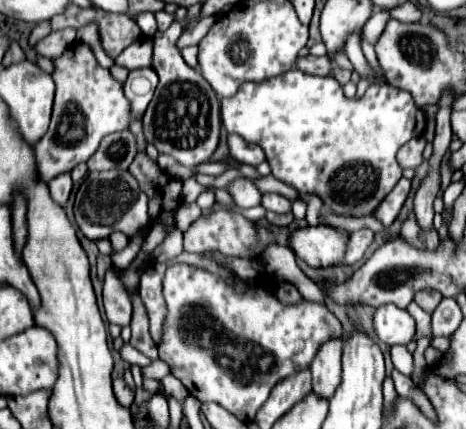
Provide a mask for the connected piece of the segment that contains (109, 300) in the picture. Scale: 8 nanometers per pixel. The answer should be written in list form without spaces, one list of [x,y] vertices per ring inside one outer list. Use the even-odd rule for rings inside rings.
[[[110,269],[104,279],[104,311],[110,323],[130,325],[132,319],[132,303],[126,295],[122,281],[118,279],[118,271]]]

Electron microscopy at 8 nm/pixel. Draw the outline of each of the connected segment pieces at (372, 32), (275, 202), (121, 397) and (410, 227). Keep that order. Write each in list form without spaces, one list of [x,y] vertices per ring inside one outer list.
[[[376,11],[370,19],[368,19],[368,23],[364,25],[364,35],[366,35],[366,39],[374,45],[376,43],[376,39],[380,37],[380,33],[384,31],[384,27],[386,27],[386,23],[388,23],[388,19],[390,19],[390,13],[384,13],[384,11]]]
[[[264,193],[262,195],[262,207],[266,211],[274,211],[274,213],[290,213],[292,203],[278,193]]]
[[[114,379],[114,393],[116,393],[116,399],[120,401],[120,405],[124,405],[124,407],[132,405],[134,391],[128,389],[128,385],[124,383],[124,379]]]
[[[410,213],[410,215],[402,221],[400,233],[402,233],[402,237],[404,237],[410,245],[414,245],[414,247],[418,247],[418,249],[428,249],[428,251],[432,251],[432,249],[438,245],[438,239],[440,239],[436,229],[428,229],[428,231],[422,229],[422,227],[418,225],[414,213]]]

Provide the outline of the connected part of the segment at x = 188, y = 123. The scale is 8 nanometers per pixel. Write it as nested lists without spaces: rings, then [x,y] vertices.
[[[174,23],[164,31],[154,35],[154,63],[152,67],[158,73],[156,93],[142,117],[144,137],[160,153],[172,155],[180,165],[194,167],[210,159],[220,141],[220,101],[216,91],[208,81],[192,67],[186,65],[180,51],[176,49],[176,39],[182,33],[182,23]]]

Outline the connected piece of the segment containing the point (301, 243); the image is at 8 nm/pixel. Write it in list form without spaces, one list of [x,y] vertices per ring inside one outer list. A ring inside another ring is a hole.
[[[316,225],[294,229],[290,233],[290,249],[298,259],[310,267],[332,267],[342,261],[348,235],[338,233],[334,227]]]

